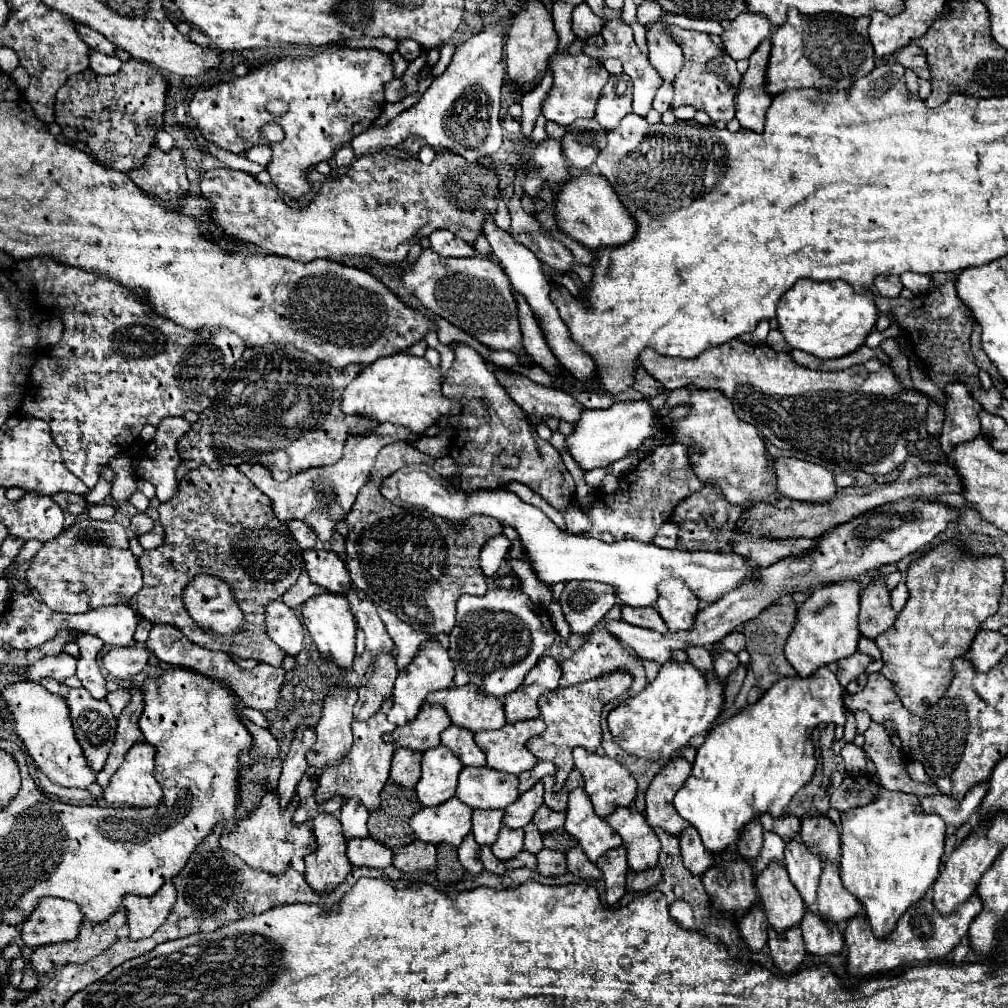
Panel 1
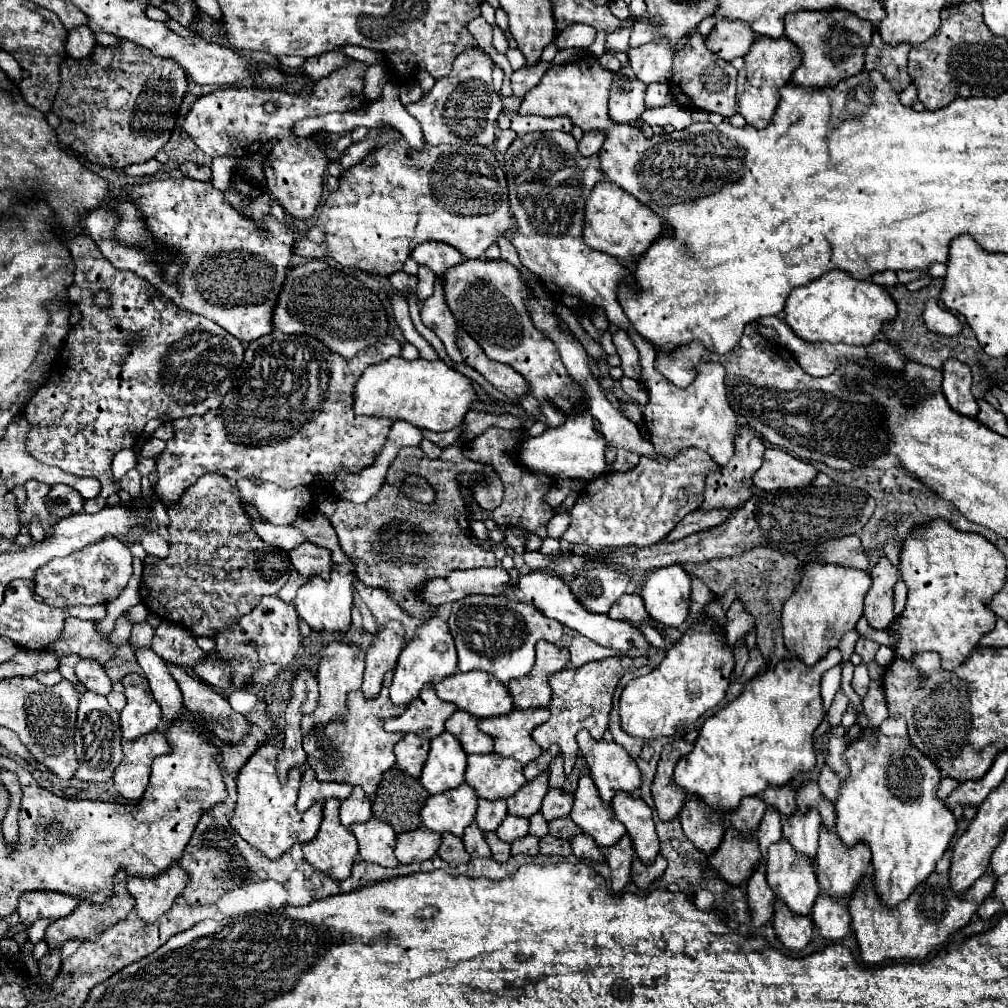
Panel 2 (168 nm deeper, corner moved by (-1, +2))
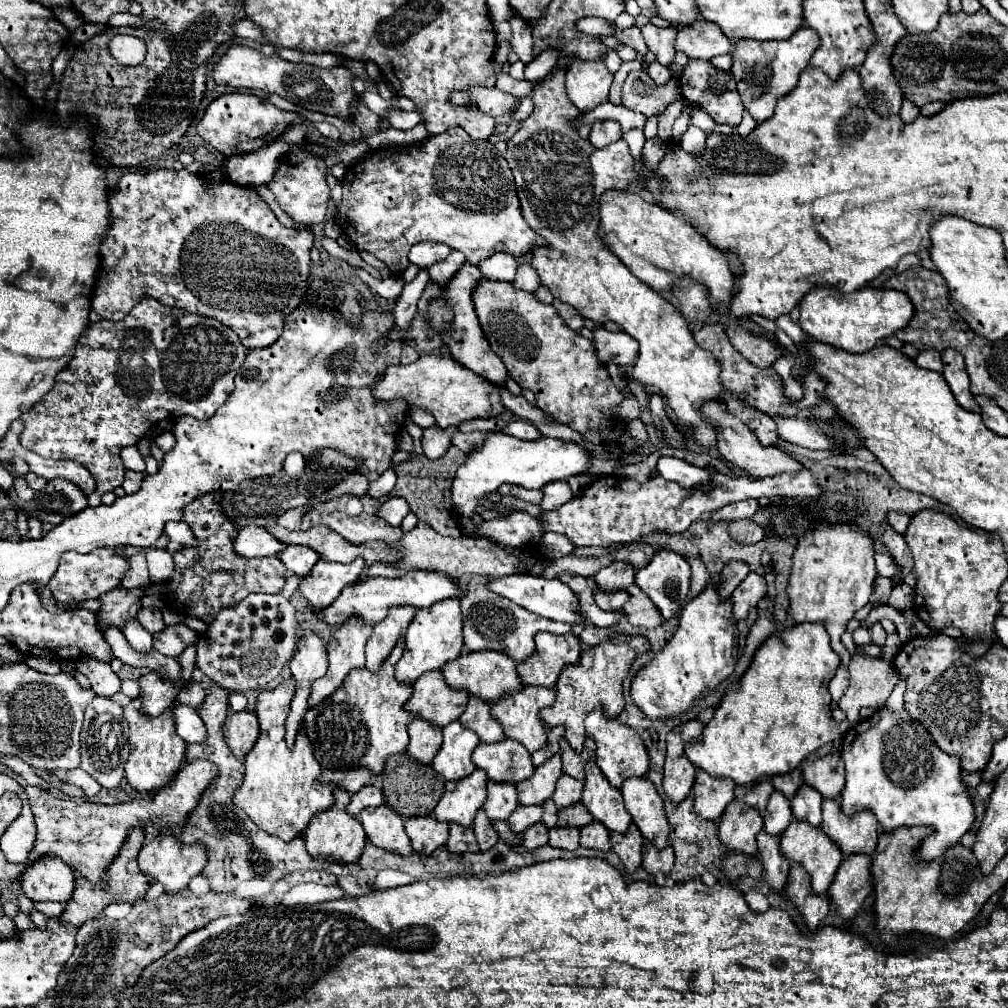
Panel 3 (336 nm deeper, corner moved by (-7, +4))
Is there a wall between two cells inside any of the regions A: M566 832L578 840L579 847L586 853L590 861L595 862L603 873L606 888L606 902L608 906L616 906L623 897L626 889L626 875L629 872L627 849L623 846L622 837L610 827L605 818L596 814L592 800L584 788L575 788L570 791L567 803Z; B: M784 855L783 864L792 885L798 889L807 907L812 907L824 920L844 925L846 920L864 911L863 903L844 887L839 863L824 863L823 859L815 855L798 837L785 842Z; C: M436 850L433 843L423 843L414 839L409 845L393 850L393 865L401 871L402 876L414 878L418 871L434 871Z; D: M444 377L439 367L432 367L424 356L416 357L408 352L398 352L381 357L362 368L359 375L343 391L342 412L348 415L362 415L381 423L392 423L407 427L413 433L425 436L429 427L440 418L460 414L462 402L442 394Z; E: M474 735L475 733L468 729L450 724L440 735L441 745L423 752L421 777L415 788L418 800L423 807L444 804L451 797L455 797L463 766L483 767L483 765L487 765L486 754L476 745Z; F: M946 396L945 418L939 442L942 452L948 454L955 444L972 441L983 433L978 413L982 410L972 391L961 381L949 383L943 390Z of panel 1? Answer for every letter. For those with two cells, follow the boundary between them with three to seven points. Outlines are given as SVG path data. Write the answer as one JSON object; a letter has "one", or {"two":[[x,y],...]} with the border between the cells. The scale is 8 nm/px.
{"A":{"two":[[622,846],[610,848],[594,861]]},"B":{"two":[[824,863],[819,874],[816,896],[812,907]]},"C":"one","D":"one","E":{"two":[[441,744],[446,746],[463,765]]},"F":"one"}

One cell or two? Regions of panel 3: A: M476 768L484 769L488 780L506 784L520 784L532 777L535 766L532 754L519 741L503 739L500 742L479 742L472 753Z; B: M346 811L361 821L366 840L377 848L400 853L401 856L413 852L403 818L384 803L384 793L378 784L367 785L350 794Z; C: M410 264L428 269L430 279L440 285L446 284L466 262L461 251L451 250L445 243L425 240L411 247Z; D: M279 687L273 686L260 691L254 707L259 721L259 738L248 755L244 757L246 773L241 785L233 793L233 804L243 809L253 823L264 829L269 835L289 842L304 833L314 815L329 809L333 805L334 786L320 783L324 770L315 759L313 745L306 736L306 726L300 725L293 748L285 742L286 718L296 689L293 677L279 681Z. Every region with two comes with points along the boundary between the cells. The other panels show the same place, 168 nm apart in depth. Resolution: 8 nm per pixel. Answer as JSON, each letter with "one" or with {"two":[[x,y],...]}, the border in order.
{"A":"one","B":{"two":[[383,803],[364,808],[356,817]]},"C":{"two":[[451,250],[443,259],[438,260],[427,268]]},"D":"one"}

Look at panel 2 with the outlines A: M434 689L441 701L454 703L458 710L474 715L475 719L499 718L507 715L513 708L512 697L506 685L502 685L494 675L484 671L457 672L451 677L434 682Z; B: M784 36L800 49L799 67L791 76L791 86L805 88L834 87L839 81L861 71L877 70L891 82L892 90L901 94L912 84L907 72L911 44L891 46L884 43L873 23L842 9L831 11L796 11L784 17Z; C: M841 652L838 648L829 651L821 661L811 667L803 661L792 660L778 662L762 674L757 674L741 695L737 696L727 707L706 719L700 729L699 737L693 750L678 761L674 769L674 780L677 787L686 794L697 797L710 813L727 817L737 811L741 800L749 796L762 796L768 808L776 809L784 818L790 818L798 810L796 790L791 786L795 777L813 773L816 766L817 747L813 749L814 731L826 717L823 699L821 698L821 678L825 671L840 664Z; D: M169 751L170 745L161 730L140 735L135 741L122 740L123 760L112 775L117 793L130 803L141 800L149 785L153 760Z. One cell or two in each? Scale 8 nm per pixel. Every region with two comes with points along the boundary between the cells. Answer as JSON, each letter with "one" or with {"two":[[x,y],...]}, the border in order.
{"A":"one","B":{"two":[[874,31],[865,50],[863,60],[865,69]]},"C":{"two":[[790,785],[770,786],[762,795]]},"D":"one"}

